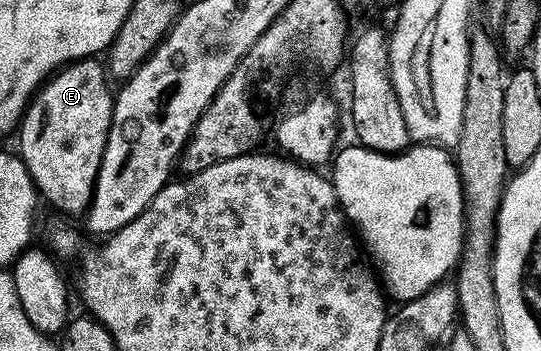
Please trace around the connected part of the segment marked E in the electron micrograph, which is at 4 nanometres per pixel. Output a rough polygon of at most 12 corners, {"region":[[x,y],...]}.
{"region":[[98,58],[59,68],[17,128],[36,190],[82,216],[113,87]]}

